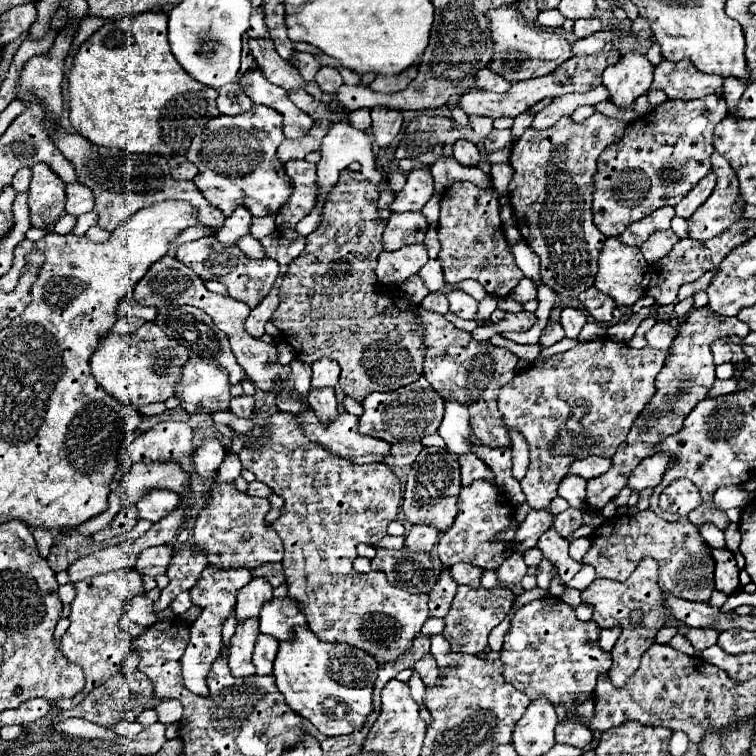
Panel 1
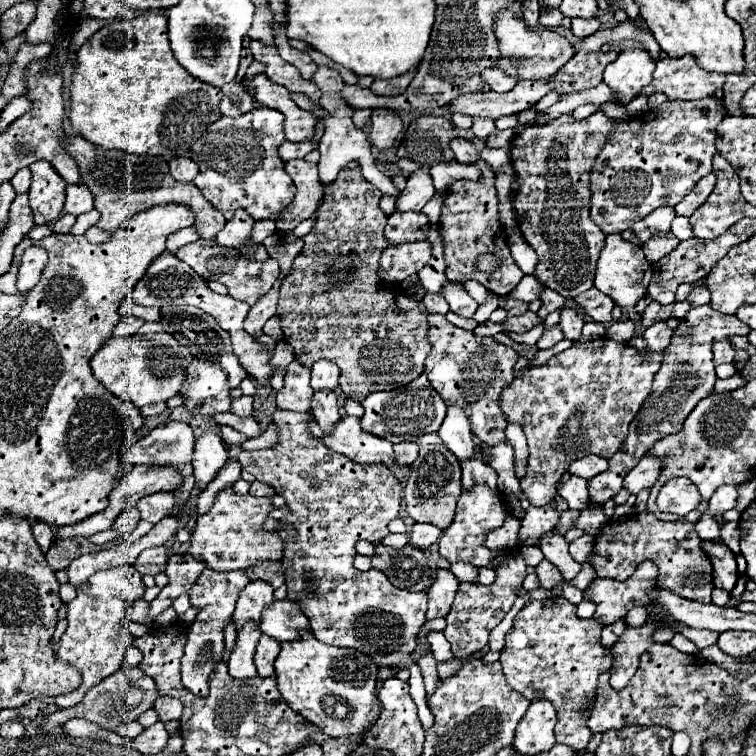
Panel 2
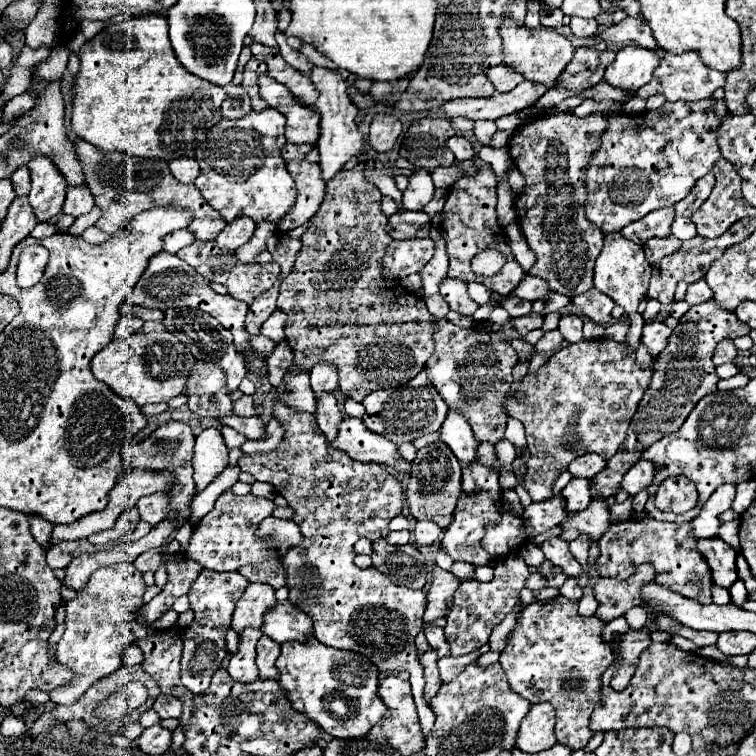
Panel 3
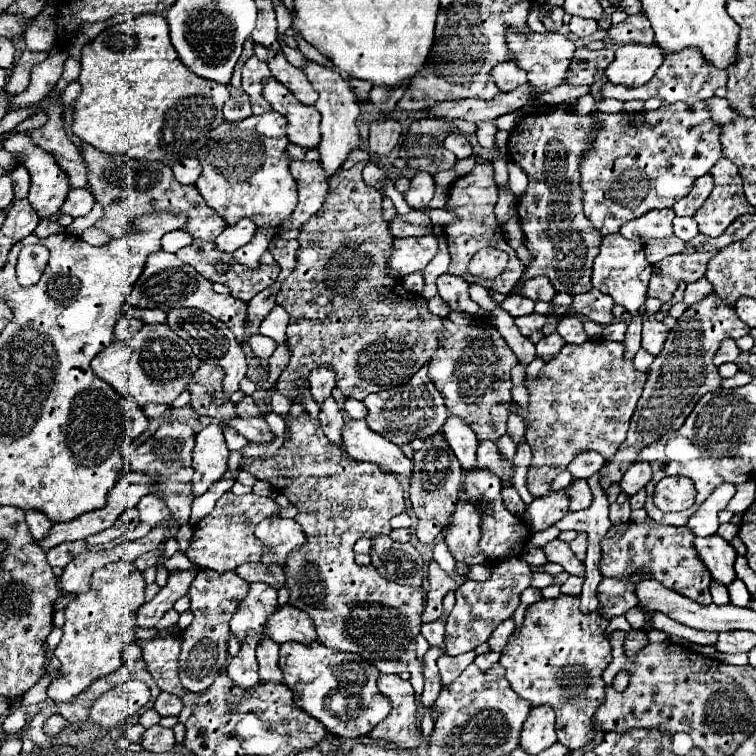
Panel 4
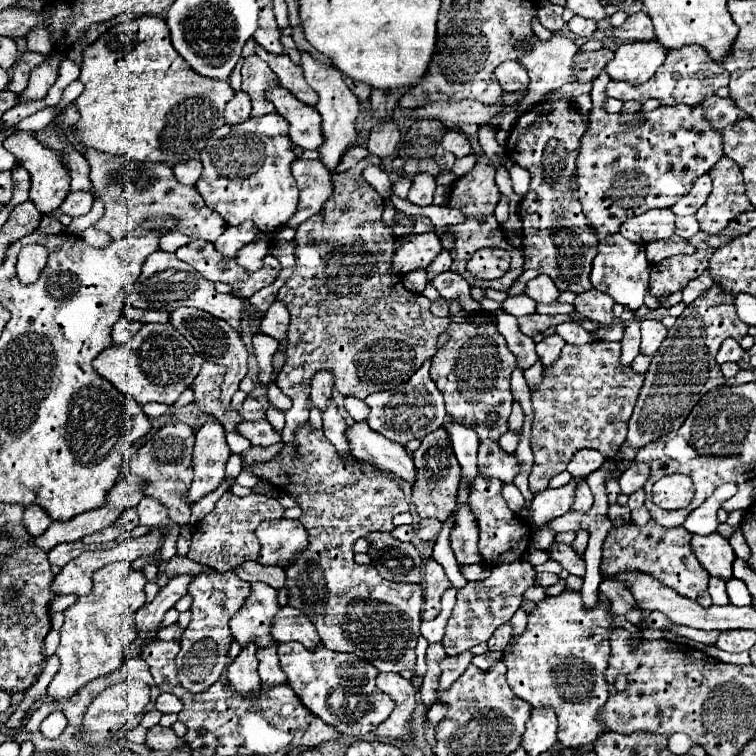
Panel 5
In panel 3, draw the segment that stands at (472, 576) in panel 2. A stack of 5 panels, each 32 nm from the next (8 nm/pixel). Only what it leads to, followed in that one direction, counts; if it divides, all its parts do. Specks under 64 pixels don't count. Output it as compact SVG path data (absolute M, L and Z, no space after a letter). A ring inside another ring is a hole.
M454 562L452 564L452 574L458 578L458 580L474 580L474 566L468 564L468 562Z

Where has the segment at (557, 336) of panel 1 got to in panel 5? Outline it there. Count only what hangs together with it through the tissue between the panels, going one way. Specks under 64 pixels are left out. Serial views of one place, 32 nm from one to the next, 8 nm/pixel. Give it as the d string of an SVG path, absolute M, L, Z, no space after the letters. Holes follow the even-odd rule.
M558 334L546 336L536 344L536 354L540 356L542 364L548 366L548 364L552 364L552 360L556 360L556 356L560 356L560 350L564 348L564 344L566 342Z

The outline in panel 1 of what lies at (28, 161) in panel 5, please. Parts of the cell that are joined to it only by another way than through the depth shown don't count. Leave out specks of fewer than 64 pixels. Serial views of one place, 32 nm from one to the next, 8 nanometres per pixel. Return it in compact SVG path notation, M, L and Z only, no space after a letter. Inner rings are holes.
M36 164L32 168L32 180L28 190L32 228L50 230L58 222L66 204L64 186L66 184L46 164Z

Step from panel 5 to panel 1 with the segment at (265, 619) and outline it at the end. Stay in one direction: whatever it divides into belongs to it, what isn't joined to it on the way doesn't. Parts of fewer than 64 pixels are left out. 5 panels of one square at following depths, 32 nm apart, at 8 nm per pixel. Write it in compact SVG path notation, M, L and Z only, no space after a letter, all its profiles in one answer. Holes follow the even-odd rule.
M252 578L244 588L238 592L236 602L236 618L246 620L248 616L258 616L260 608L266 600L272 598L272 586L266 582L266 578Z

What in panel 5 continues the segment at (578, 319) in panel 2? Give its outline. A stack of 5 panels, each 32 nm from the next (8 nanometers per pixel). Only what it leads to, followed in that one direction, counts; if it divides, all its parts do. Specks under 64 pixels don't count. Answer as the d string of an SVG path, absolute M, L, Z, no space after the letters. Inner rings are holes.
M568 320L568 322L558 324L558 326L556 326L556 332L558 332L568 344L576 344L576 346L580 346L580 344L590 344L590 342L596 340L596 336L594 336L594 334L588 334L588 332L580 326L578 320Z

